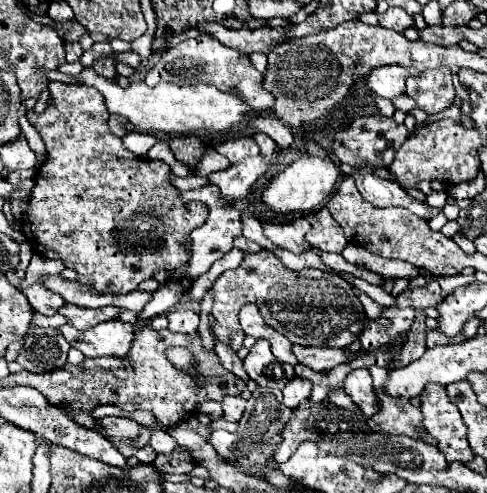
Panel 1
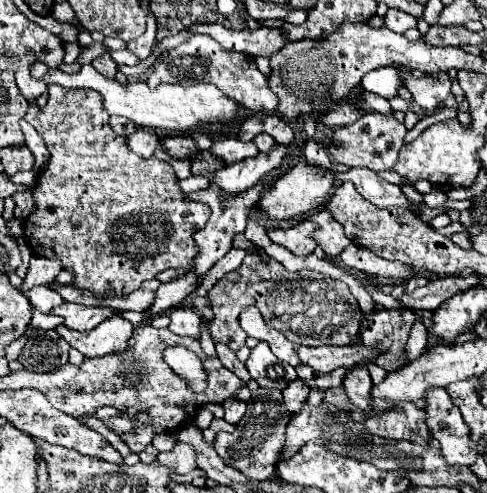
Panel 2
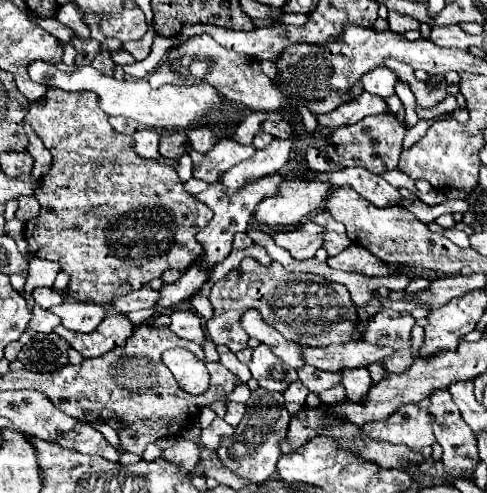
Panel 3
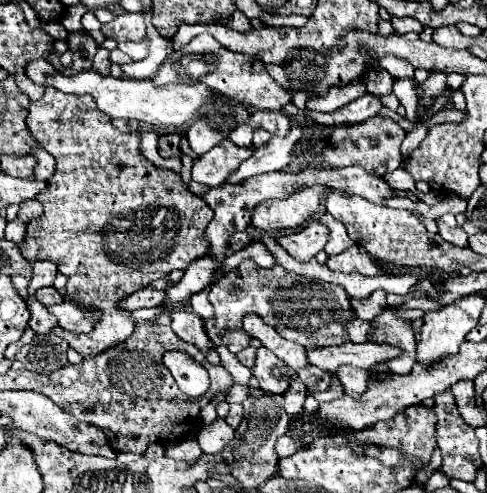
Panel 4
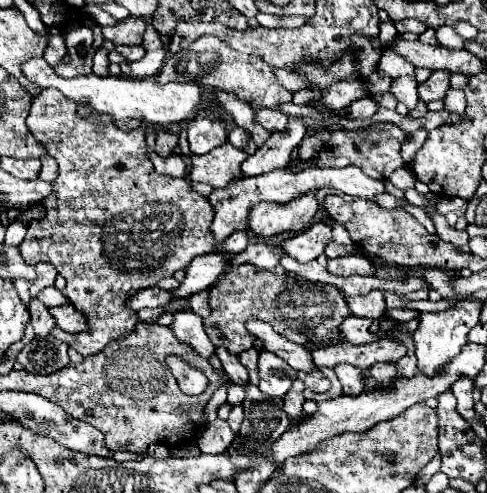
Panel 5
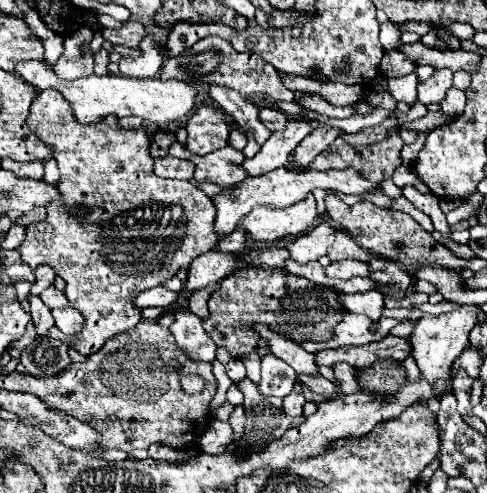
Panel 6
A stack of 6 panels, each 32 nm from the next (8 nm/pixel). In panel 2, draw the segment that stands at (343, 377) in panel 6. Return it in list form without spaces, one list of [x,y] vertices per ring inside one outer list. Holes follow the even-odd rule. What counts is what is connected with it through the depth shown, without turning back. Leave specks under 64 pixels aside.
[[[356,366],[356,368],[350,368],[344,376],[344,382],[342,382],[348,398],[352,400],[352,404],[360,406],[360,408],[368,408],[370,404],[370,390],[372,390],[372,380],[370,380],[370,374],[364,366]]]

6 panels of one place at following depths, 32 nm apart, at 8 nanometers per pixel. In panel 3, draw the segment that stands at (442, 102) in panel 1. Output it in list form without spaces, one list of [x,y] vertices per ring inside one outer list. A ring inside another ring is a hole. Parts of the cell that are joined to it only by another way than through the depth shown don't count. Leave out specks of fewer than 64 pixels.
[[[412,80],[410,88],[418,100],[418,106],[436,106],[438,102],[442,102],[446,98],[446,88],[448,84],[442,82],[436,90],[432,90],[428,86],[428,82],[420,82],[420,80]]]

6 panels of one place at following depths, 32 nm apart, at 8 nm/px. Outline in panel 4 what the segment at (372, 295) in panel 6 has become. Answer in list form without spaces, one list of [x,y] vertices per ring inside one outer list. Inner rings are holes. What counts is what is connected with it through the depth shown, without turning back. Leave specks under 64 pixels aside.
[[[376,290],[366,300],[352,300],[352,310],[362,320],[374,320],[386,308],[386,292]]]

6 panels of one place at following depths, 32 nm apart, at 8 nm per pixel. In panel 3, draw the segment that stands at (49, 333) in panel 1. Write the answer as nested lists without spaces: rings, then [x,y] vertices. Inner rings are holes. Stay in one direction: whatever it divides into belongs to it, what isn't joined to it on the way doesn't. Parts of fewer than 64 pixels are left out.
[[[54,332],[34,334],[32,340],[22,346],[18,360],[32,372],[54,372],[68,364],[68,344]]]

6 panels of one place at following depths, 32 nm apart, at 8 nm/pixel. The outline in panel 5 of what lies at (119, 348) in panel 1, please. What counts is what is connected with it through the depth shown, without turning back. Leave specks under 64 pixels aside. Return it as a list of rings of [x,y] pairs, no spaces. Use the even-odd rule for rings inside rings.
[[[42,90],[42,94],[32,100],[26,124],[46,146],[50,156],[56,158],[60,174],[52,182],[54,194],[44,202],[46,216],[28,224],[26,238],[18,248],[26,264],[36,266],[38,262],[50,262],[56,272],[66,278],[64,294],[70,304],[86,316],[88,328],[80,334],[66,334],[60,328],[52,328],[50,334],[64,340],[82,356],[92,356],[98,354],[108,342],[134,330],[138,314],[130,310],[126,302],[138,290],[156,286],[162,278],[172,276],[176,270],[188,268],[196,256],[212,252],[214,244],[212,236],[208,236],[208,228],[214,218],[214,208],[208,204],[208,198],[192,190],[186,180],[156,174],[146,152],[142,128],[122,132],[116,128],[112,116],[82,120],[74,110],[74,102],[60,90]]]

